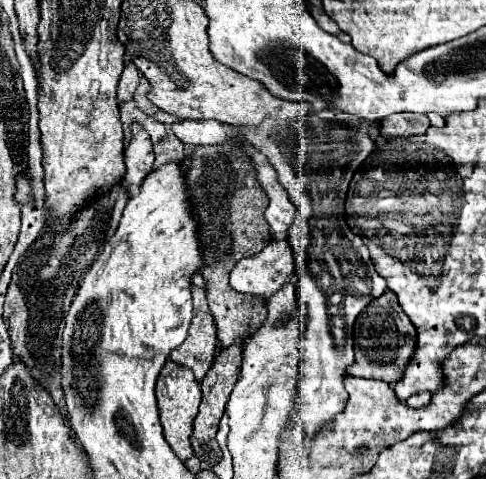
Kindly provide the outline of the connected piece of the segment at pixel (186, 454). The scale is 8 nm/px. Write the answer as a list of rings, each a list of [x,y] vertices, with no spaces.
[[[167,361],[157,379],[157,405],[161,413],[161,425],[165,431],[165,439],[181,461],[187,461],[189,457],[193,457],[191,433],[193,433],[193,419],[199,411],[199,401],[201,401],[201,389],[193,377],[193,371],[189,371],[187,367],[179,363]]]

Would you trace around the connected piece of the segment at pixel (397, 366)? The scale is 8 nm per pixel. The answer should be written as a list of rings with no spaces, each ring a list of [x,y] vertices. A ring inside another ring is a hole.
[[[371,301],[363,313],[357,317],[357,325],[353,329],[353,347],[355,347],[355,363],[347,369],[349,375],[363,377],[363,379],[379,379],[395,385],[401,379],[401,371],[405,371],[405,363],[409,363],[409,355],[413,355],[415,347],[415,329],[409,317],[403,315],[397,303],[373,305]]]

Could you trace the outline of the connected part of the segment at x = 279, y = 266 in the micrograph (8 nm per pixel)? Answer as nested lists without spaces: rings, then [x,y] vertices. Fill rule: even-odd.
[[[271,241],[255,257],[241,259],[231,271],[231,287],[269,299],[295,273],[293,255],[287,241]]]

